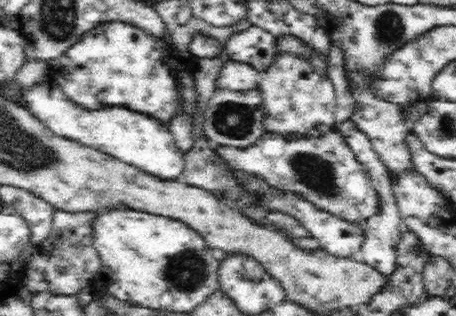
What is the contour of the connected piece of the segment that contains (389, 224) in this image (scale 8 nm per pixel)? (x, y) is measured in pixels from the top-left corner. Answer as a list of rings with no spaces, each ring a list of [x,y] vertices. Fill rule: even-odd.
[[[350,120],[339,125],[335,125],[335,129],[341,132],[347,144],[353,148],[355,157],[358,162],[367,168],[368,173],[376,189],[378,195],[378,212],[363,221],[365,239],[358,253],[351,255],[354,260],[360,260],[378,269],[380,273],[392,275],[395,267],[397,267],[397,246],[404,232],[403,218],[395,201],[393,193],[393,184],[391,183],[392,175],[389,173],[388,167],[380,160],[377,152],[373,149],[369,138],[362,132],[354,128]]]

